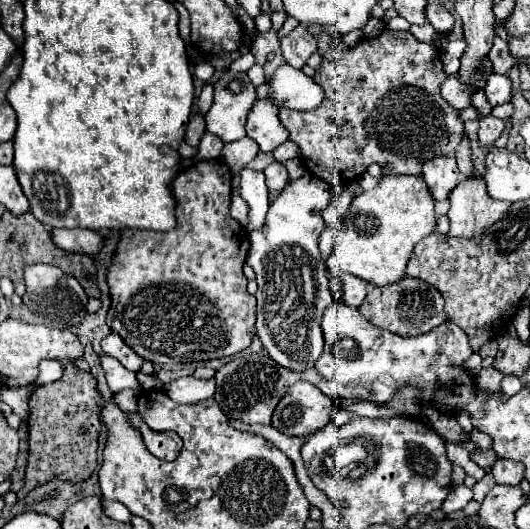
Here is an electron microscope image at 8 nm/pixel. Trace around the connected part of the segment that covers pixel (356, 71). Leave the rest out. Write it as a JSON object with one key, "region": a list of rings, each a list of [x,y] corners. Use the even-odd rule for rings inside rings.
{"region":[[[384,30],[380,36],[364,38],[350,52],[334,57],[333,49],[340,38],[331,35],[331,40],[329,50],[322,55],[322,68],[318,68],[314,76],[326,92],[322,106],[308,112],[280,110],[280,122],[290,132],[290,140],[298,144],[300,158],[308,172],[336,188],[364,174],[374,162],[382,162],[384,174],[420,174],[420,168],[428,158],[452,156],[456,152],[464,136],[464,122],[460,110],[440,96],[446,72],[438,58],[440,50],[434,44],[420,42],[410,32]]]}

